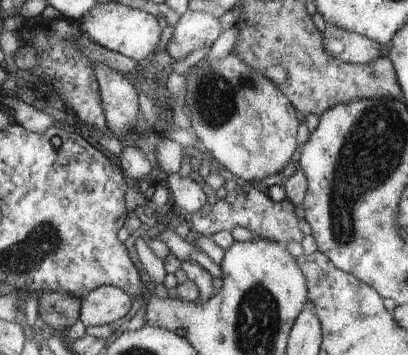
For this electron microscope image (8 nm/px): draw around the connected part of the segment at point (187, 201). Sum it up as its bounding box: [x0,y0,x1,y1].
[166,173,211,216]

